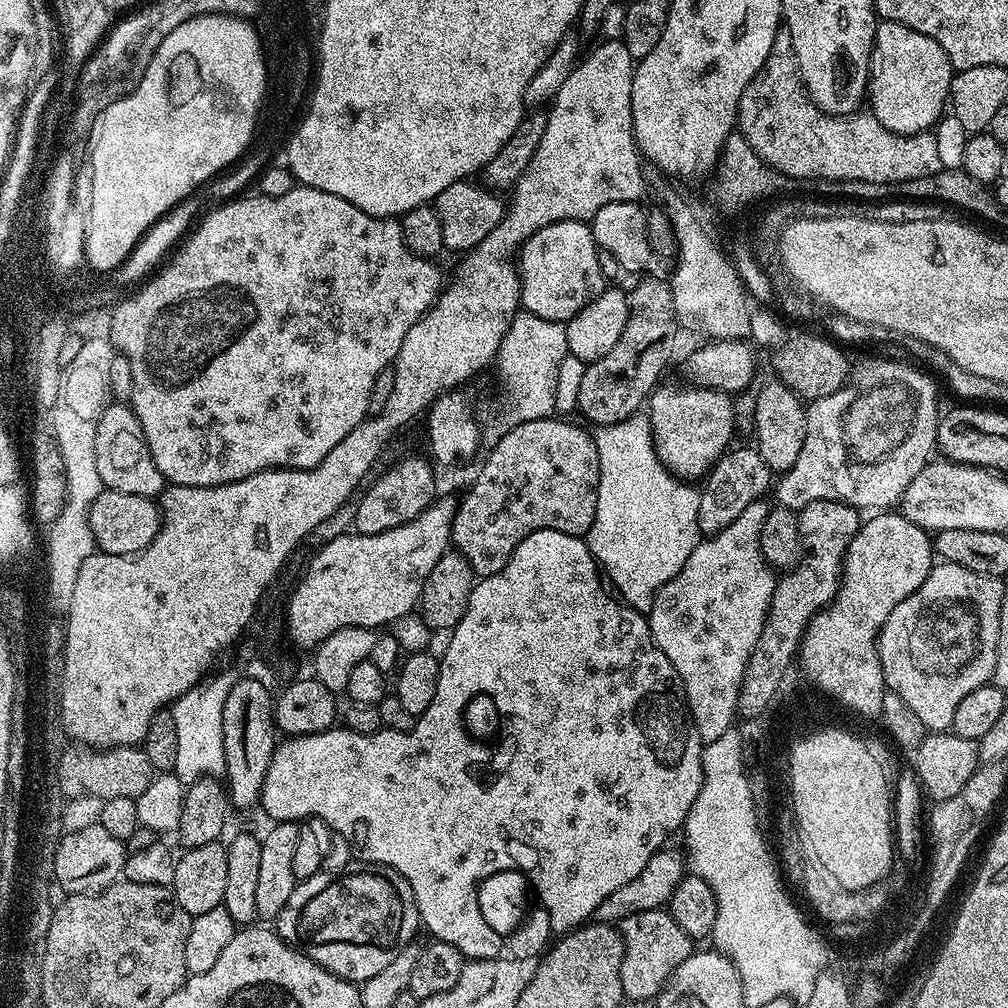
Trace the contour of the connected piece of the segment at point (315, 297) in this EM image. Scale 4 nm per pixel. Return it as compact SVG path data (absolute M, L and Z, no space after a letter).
M294 186L290 194L255 195L245 200L229 199L204 221L201 219L183 241L184 249L172 261L168 260L147 283L137 287L137 292L129 300L122 301L113 310L106 331L113 349L130 362L133 379L130 407L141 423L154 465L172 486L213 488L252 476L255 472L264 472L267 468L313 468L321 464L326 454L330 454L330 450L334 450L334 446L338 446L338 442L342 442L342 438L346 438L346 434L369 415L368 407L378 388L376 379L383 372L385 375L386 369L395 361L398 350L402 350L402 338L410 334L414 322L431 310L446 280L435 259L419 256L408 248L399 219L371 216L346 202L346 198L326 194L317 188Z

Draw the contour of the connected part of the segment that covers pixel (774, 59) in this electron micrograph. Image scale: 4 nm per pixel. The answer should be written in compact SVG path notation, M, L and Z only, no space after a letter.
M782 26L776 31L774 46L766 58L764 68L749 82L742 94L738 109L738 132L746 137L748 144L768 166L776 169L784 178L793 176L796 180L813 182L861 180L903 186L910 180L933 176L941 169L935 131L920 132L917 136L899 136L886 130L886 126L882 126L882 122L878 122L878 118L874 118L868 110L849 112L846 116L832 116L829 112L822 111L808 96L804 83L800 81L800 67L787 26Z

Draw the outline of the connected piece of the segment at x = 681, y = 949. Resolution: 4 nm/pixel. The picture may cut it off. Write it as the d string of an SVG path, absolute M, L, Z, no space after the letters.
M664 908L642 910L638 914L630 914L625 920L619 921L620 937L624 939L624 957L622 958L622 990L625 997L631 1000L648 1000L659 996L660 989L667 984L668 979L678 970L678 966L694 951L694 941L674 922L672 913Z

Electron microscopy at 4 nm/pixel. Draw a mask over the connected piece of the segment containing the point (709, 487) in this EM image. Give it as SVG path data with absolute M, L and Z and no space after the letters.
M755 447L735 448L725 452L712 465L703 481L703 483L705 482L704 488L699 489L698 522L701 533L708 538L715 536L726 526L730 526L730 522L734 522L734 518L738 518L738 514L742 514L742 510L746 510L746 506L761 499L765 495L763 492L767 488L769 491L774 484L774 473L766 466L766 462L762 462Z

